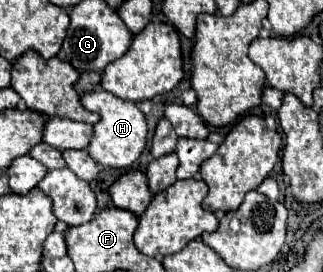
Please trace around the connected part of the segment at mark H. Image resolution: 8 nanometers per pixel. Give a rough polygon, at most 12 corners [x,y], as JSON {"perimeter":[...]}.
{"perimeter":[[104,89],[80,95],[100,115],[88,155],[128,169],[146,147],[136,103]]}

